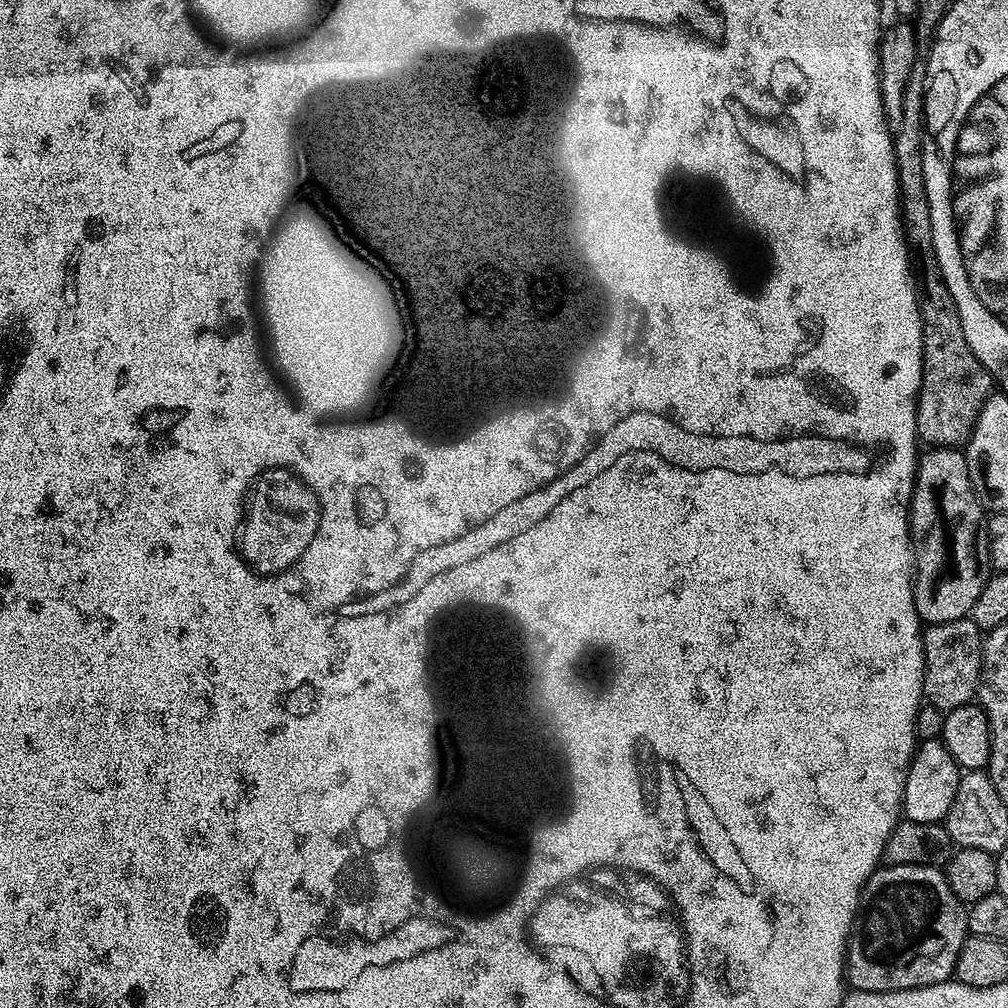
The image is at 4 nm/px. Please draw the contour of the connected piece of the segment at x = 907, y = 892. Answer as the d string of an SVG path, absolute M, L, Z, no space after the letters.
M888 864L887 866L877 867L872 877L864 883L864 895L860 897L858 919L848 942L846 957L847 987L858 992L897 992L898 990L910 990L931 984L943 984L955 973L958 954L969 935L968 914L965 905L961 904L960 899L954 894L954 890L950 890L948 877L941 869L928 868L925 864Z

